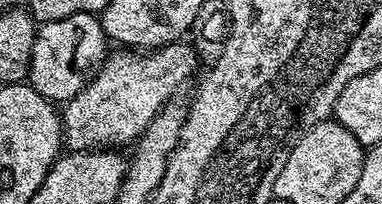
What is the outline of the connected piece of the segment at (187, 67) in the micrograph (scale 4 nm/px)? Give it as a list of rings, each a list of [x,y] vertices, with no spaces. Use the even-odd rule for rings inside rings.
[[[173,43],[161,45],[151,51],[137,51],[132,47],[120,47],[105,56],[98,72],[85,84],[78,95],[74,95],[62,105],[62,141],[69,150],[87,151],[129,146],[140,138],[147,125],[165,104],[177,96],[176,88],[195,71],[198,56],[191,44]]]

